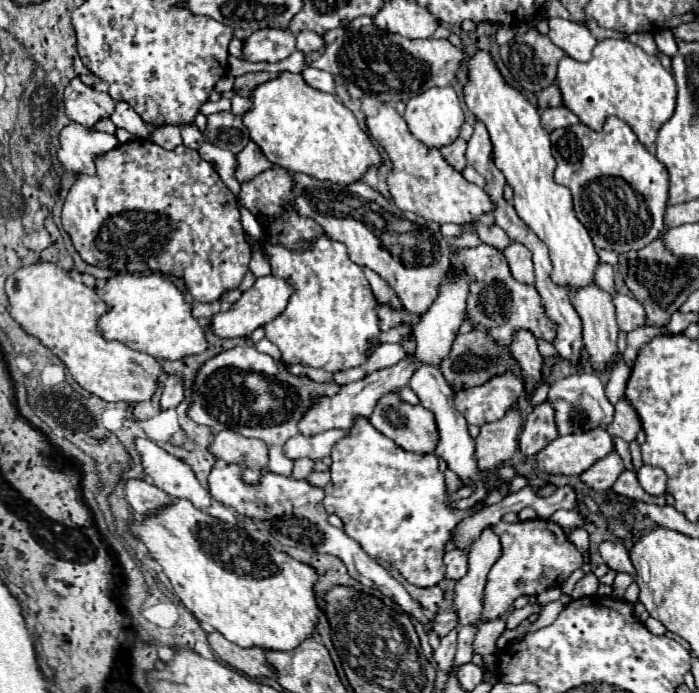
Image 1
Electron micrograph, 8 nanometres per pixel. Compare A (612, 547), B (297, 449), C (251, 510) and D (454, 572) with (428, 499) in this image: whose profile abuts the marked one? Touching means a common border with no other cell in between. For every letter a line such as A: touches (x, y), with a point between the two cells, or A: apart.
A: apart
B: touches (337, 442)
C: touches (360, 546)
D: touches (444, 565)

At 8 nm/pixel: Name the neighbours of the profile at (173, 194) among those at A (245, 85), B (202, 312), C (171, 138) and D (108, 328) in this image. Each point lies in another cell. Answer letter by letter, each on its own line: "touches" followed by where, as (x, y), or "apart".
A: apart
B: touches (208, 302)
C: touches (162, 146)
D: touches (144, 274)

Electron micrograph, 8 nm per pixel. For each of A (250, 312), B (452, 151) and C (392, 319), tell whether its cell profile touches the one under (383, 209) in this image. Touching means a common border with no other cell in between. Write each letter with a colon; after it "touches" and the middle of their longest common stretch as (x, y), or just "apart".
A: apart
B: apart
C: touches (412, 313)

